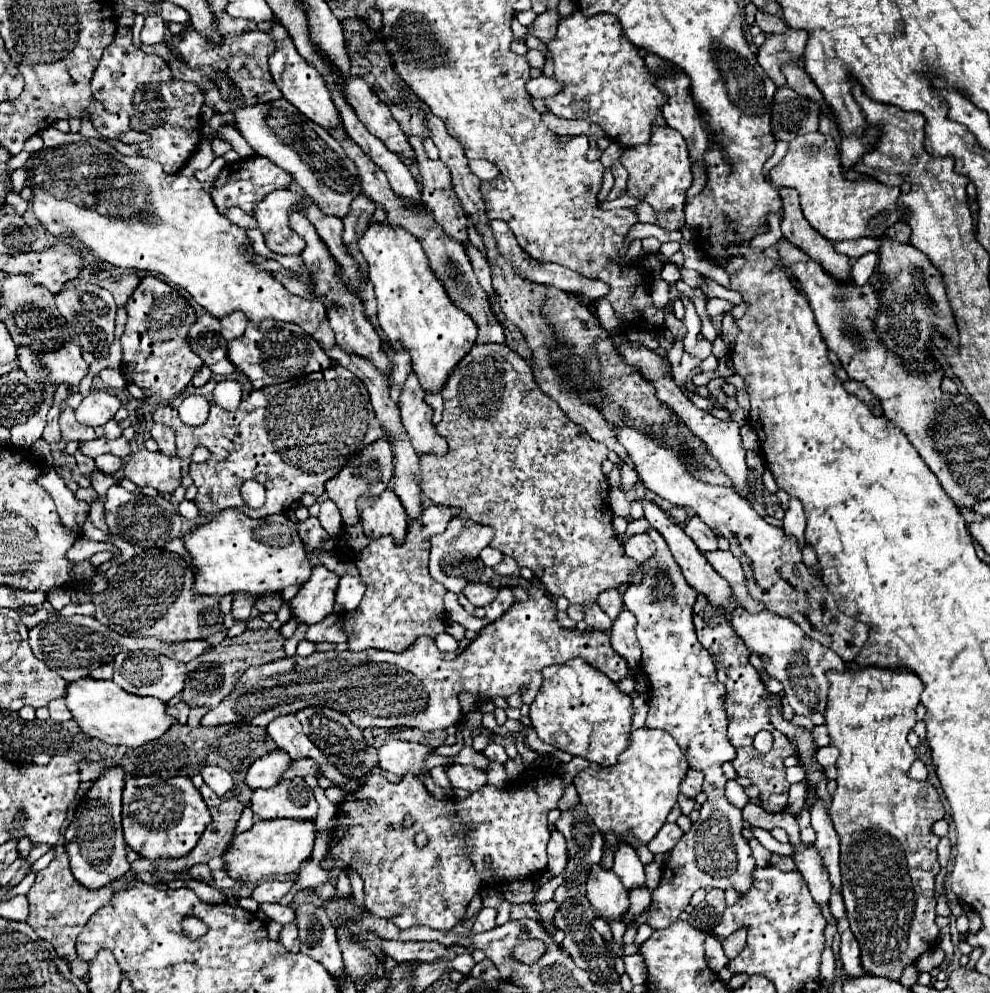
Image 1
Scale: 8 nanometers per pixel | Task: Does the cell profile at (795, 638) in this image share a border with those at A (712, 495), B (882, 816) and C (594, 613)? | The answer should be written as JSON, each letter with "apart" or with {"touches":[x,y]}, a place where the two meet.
{"A":{"touches":[808,636]},"B":{"touches":[828,685]},"C":"apart"}

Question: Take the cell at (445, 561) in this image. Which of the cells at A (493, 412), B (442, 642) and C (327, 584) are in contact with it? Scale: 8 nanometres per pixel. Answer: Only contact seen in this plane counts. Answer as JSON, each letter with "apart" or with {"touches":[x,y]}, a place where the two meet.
{"A":{"touches":[479,524]},"B":"apart","C":"apart"}

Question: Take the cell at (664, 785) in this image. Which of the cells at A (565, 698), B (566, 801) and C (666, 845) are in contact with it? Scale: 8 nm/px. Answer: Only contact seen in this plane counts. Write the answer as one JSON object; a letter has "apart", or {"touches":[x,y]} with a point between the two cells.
{"A":{"touches":[619,753]},"B":{"touches":[576,790]},"C":{"touches":[655,833]}}

